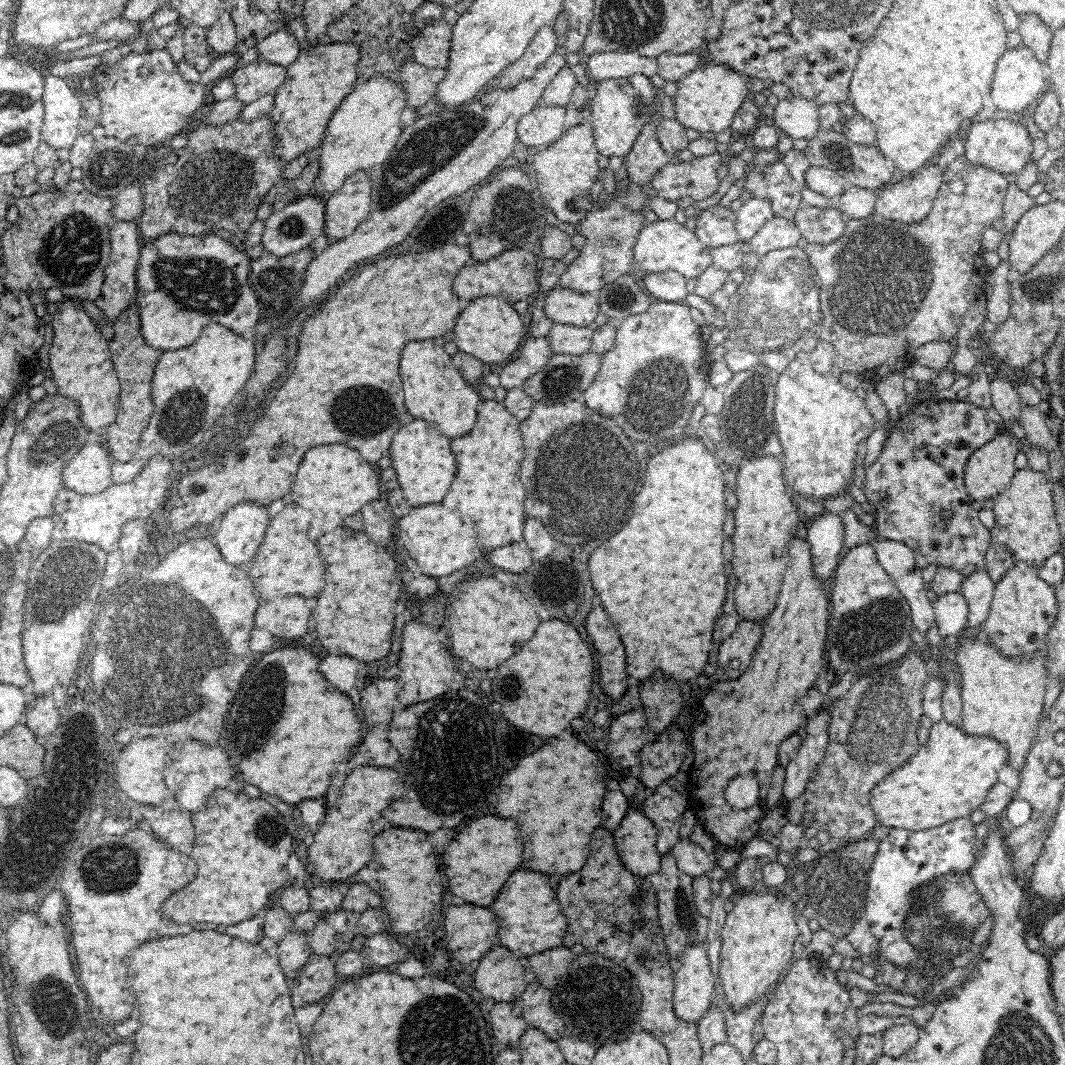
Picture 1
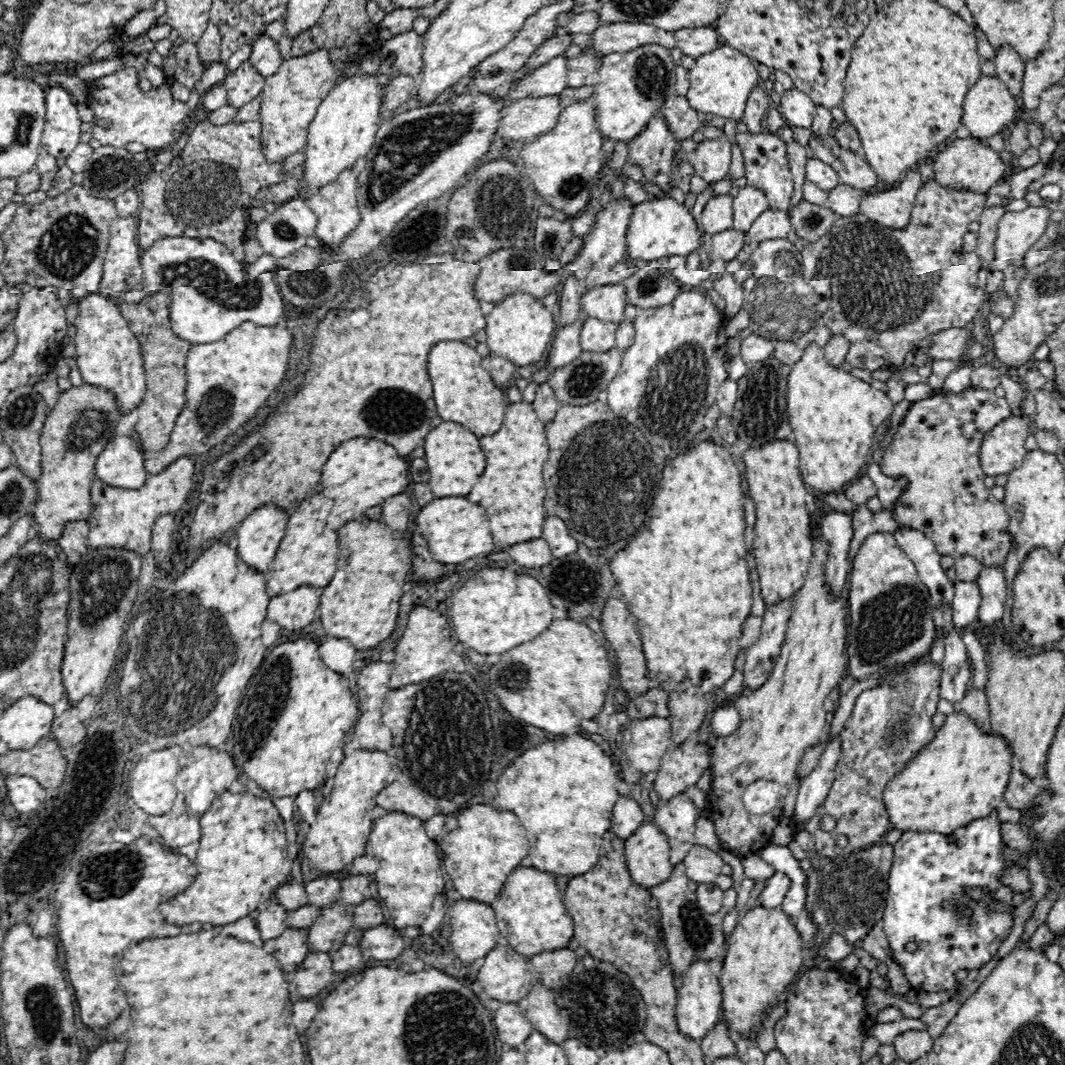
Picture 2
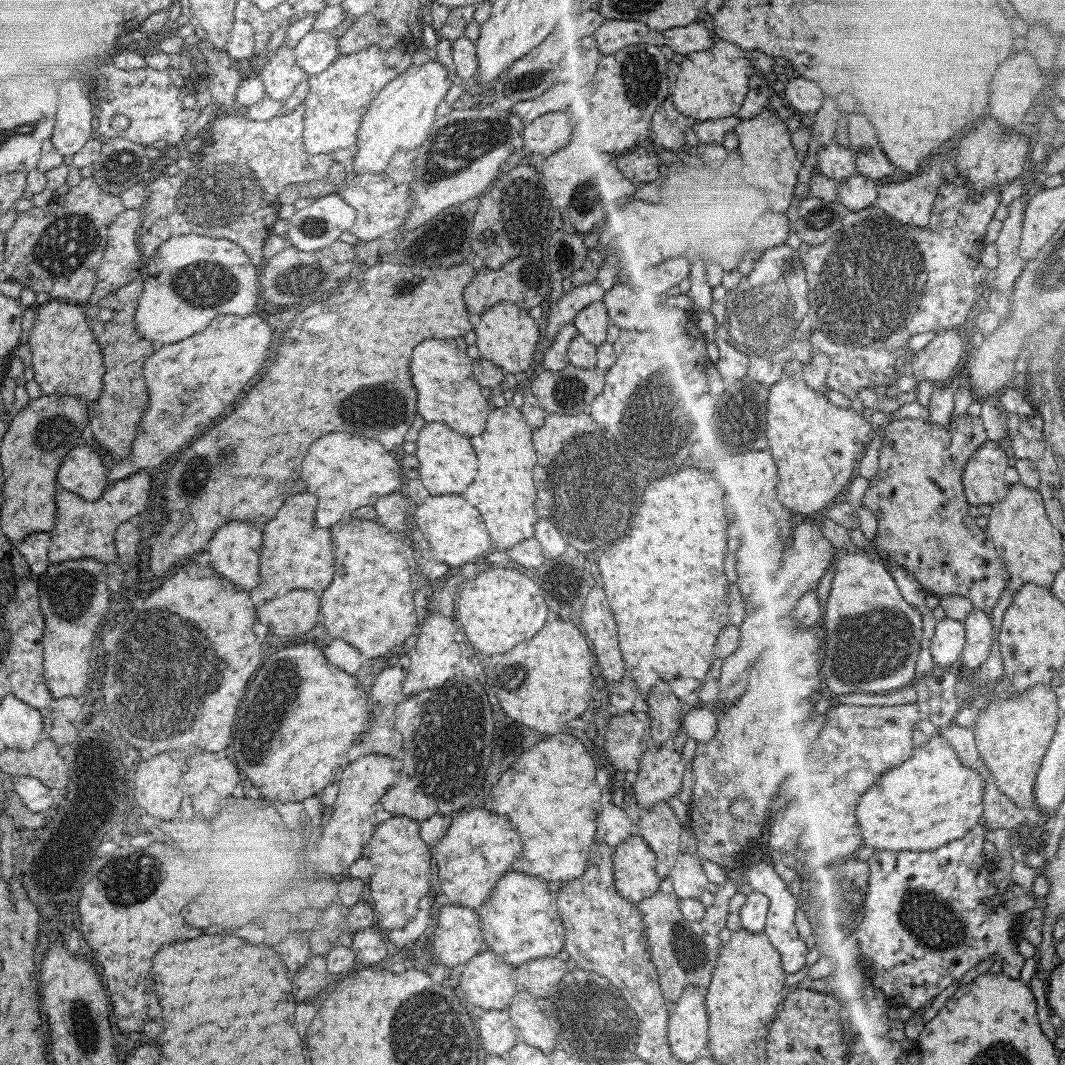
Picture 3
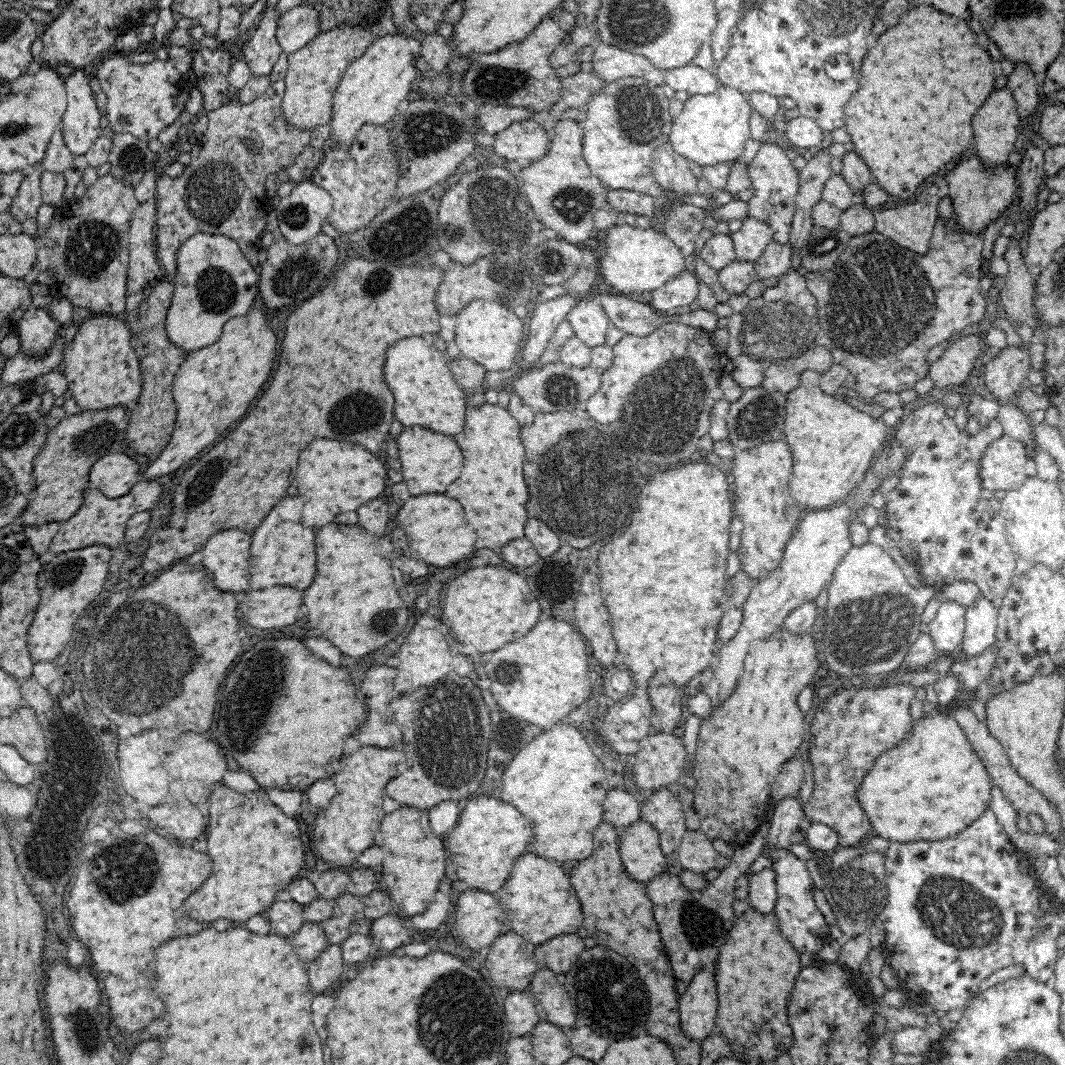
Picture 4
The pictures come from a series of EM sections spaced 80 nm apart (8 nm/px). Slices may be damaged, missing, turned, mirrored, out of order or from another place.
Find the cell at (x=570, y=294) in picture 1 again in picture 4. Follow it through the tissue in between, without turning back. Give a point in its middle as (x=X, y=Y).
(x=589, y=321)

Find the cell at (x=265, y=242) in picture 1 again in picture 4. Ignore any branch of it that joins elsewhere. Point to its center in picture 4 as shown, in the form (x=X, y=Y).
(x=300, y=218)

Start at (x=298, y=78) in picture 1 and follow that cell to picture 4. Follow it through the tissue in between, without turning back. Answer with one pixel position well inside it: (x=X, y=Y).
(x=313, y=76)

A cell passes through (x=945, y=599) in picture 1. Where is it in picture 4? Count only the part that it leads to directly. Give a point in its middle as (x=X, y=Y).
(x=947, y=631)

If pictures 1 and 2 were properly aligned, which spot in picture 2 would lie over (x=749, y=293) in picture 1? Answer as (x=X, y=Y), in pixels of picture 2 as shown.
(x=767, y=281)

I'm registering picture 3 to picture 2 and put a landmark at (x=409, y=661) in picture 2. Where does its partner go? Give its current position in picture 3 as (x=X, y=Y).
(x=421, y=666)

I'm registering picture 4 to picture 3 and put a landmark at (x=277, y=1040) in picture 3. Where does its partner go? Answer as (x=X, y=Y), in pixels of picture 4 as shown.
(x=291, y=1032)

